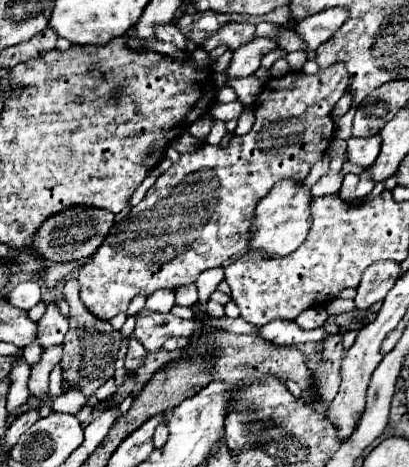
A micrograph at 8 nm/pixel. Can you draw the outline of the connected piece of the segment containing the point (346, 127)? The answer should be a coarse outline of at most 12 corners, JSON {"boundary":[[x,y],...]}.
{"boundary":[[357,107],[335,122],[336,138],[352,137],[352,123]]}

